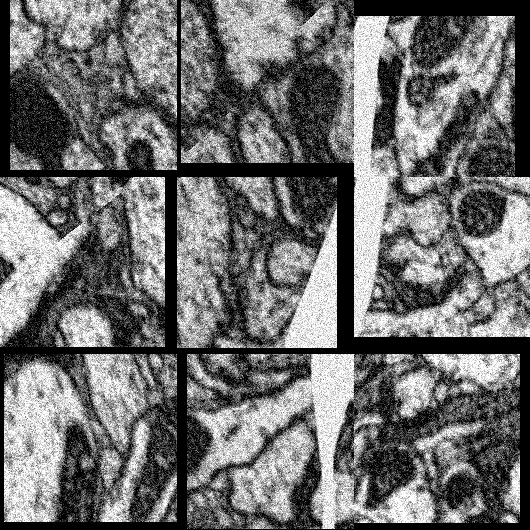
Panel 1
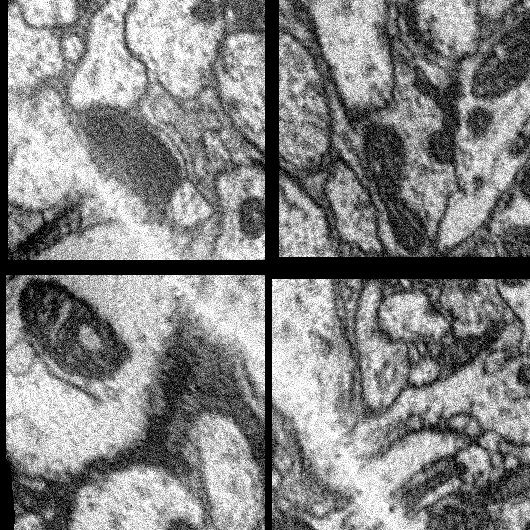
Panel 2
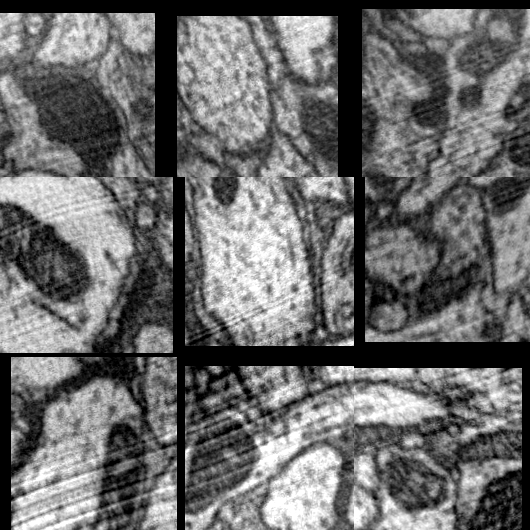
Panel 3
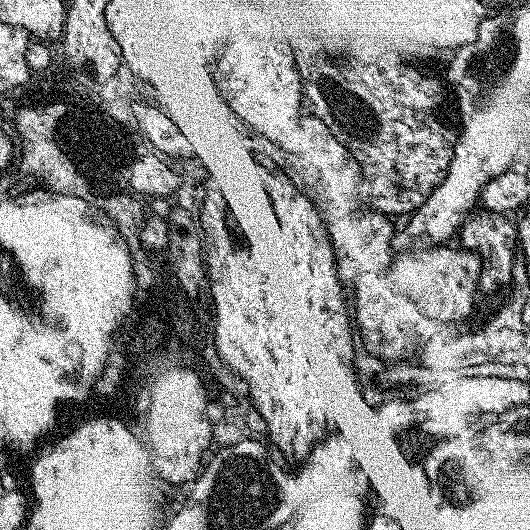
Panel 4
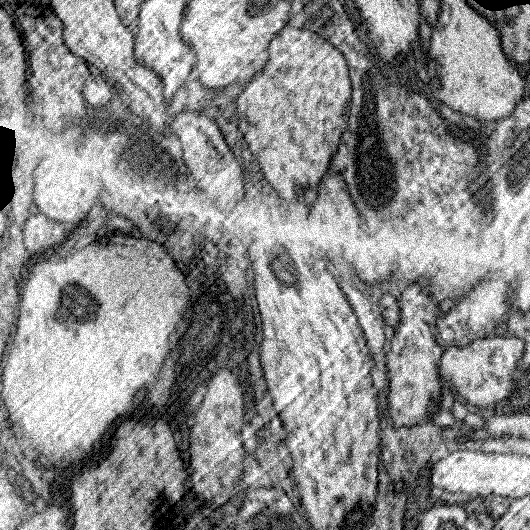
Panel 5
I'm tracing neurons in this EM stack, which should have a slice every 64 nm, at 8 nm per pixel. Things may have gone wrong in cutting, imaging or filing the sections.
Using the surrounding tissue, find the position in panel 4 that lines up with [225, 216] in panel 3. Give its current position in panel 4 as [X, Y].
[235, 241]

